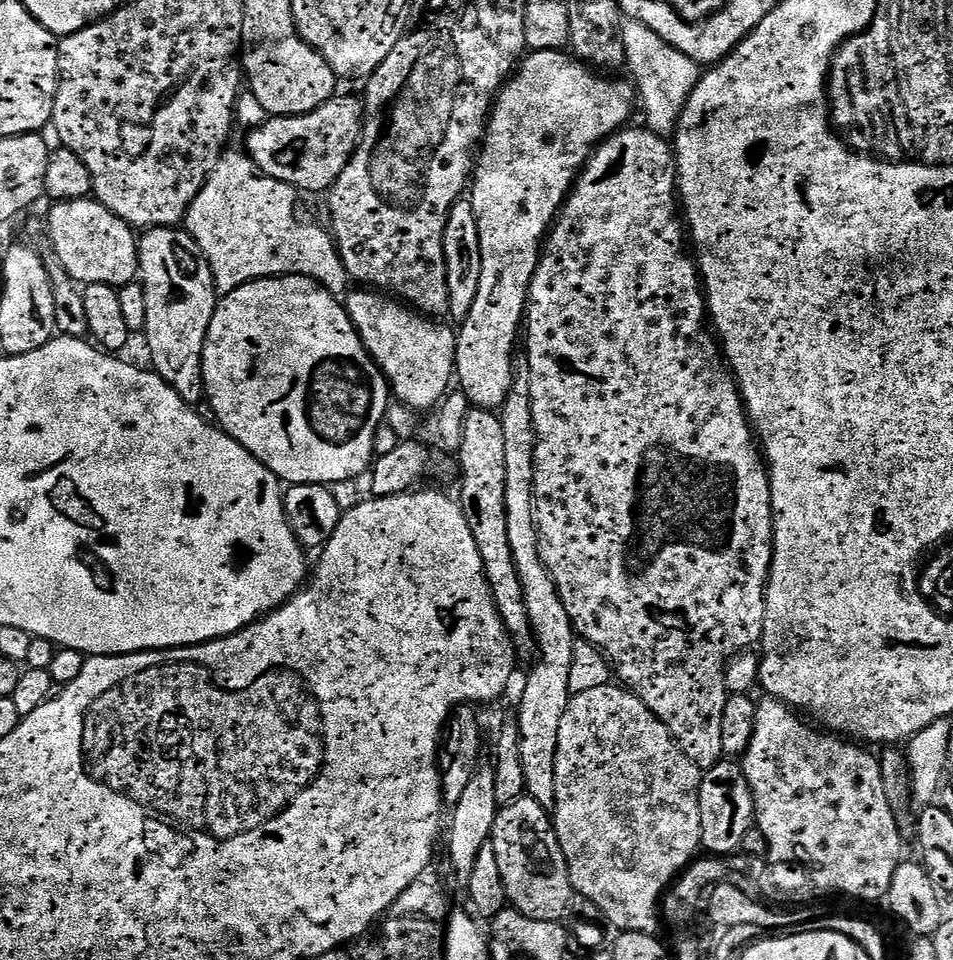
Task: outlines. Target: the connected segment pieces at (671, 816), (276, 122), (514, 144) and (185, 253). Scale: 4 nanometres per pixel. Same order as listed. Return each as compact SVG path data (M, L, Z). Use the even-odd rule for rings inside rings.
M613 682L606 686L597 686L595 690L586 690L586 694L572 696L566 706L566 714L562 714L562 726L558 726L558 754L554 762L554 790L556 791L556 807L554 823L558 842L562 846L562 854L570 870L570 882L575 895L590 898L594 906L598 906L606 914L609 925L620 932L641 932L647 936L656 936L662 928L662 897L670 885L683 873L689 864L697 859L702 845L702 810L698 810L698 794L700 793L700 777L702 769L690 758L686 758L684 749L666 730L651 710L636 696L619 683Z
M337 94L306 115L273 116L245 136L247 157L261 175L284 181L297 191L325 193L348 165L360 141L363 101Z
M529 51L523 57L522 63L515 69L514 75L500 89L495 101L494 107L490 113L490 119L486 125L486 131L482 137L482 147L478 152L478 163L474 168L474 179L470 184L470 199L472 209L476 215L478 222L478 234L482 242L482 282L478 282L478 294L474 298L474 306L467 309L464 320L464 336L462 332L462 344L468 348L477 348L478 351L484 352L487 348L492 348L492 352L488 352L483 356L480 352L464 352L461 351L458 356L459 363L464 364L480 364L485 360L484 368L464 368L457 367L454 376L458 381L459 387L465 396L468 397L469 405L477 408L487 408L489 410L498 410L504 405L504 400L508 397L508 391L512 388L514 379L514 371L512 372L512 355L516 352L516 335L521 335L522 325L526 320L526 309L528 306L528 291L532 285L532 279L536 273L536 268L540 264L540 254L542 251L542 241L547 237L559 211L564 206L565 200L568 199L572 185L576 183L577 176L580 175L580 169L588 162L588 157L592 155L594 149L599 146L603 140L607 140L613 133L619 132L621 128L629 123L628 120L632 116L632 111L638 108L638 93L627 79L624 80L603 80L603 75L597 74L589 65L581 62L575 55L569 54L567 51L559 52L534 52Z
M176 226L143 229L138 236L138 254L138 283L146 294L146 322L142 336L148 339L151 367L187 404L195 406L206 396L204 343L218 303L214 274L198 242Z

